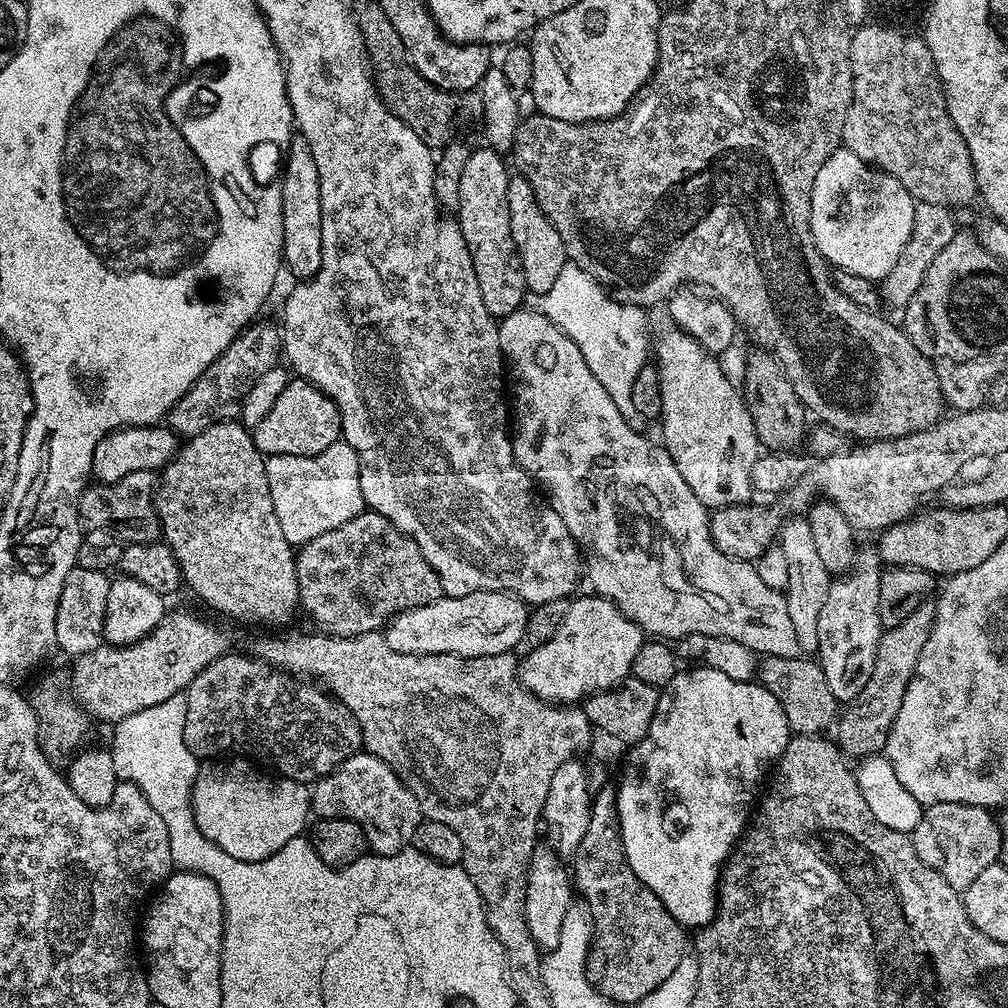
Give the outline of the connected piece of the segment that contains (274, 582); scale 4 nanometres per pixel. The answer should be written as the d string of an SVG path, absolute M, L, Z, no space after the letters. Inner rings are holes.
M229 422L216 424L210 430L191 437L176 453L158 476L158 487L154 493L156 513L160 519L160 531L163 539L172 547L172 553L180 563L180 575L183 583L192 587L196 596L201 596L210 607L232 620L245 620L248 624L288 624L292 615L298 612L300 595L298 594L298 578L296 577L296 552L294 545L286 542L286 534L282 534L282 526L278 526L278 514L274 514L274 502L270 502L270 482L266 478L266 457L254 446L252 434L243 423Z

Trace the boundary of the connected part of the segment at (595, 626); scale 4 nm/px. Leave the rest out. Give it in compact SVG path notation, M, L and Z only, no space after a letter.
M589 594L581 600L572 600L570 614L562 626L558 626L558 634L550 638L550 642L539 644L531 649L525 660L518 664L520 681L539 698L561 706L572 706L583 701L585 697L594 695L595 692L605 692L607 688L614 688L623 680L629 679L634 657L646 642L646 634L630 617L622 612L617 604L605 600L603 596Z

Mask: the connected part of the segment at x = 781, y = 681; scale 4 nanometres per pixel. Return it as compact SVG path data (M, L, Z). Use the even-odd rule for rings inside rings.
M764 656L758 664L758 680L782 706L786 722L793 733L814 736L831 729L838 716L838 701L830 694L826 674L815 659L795 656Z

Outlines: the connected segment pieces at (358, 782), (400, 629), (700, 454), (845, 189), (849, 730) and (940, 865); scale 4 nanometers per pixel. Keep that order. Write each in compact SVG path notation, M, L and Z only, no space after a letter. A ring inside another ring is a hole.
M366 750L355 752L353 756L346 758L346 762L339 764L329 776L324 776L311 785L310 808L321 820L346 818L358 822L366 834L369 849L378 856L393 856L394 853L409 847L422 819L420 803L414 798L411 790L401 782L396 771L386 762L382 762L382 758L372 756Z
M475 592L457 600L453 596L444 596L426 606L399 612L393 620L388 621L382 635L386 638L390 650L398 650L402 654L421 656L455 652L457 656L493 656L512 652L515 644L525 639L529 613L529 605L513 596L511 592Z
M672 326L669 332L664 332L660 337L654 340L654 363L660 370L660 381L662 382L662 414L659 423L664 424L664 437L662 443L670 458L674 458L674 466L678 466L678 474L686 478L686 486L698 494L698 498L710 510L725 508L728 504L747 504L753 499L752 483L750 482L750 466L754 466L757 456L761 455L762 445L760 439L756 437L756 427L752 421L752 415L748 412L748 405L744 403L744 397L734 385L728 381L728 376L724 373L724 368L719 364L717 357L709 352L703 344L697 342L694 337L689 336L687 332Z
M841 147L826 158L822 170L818 170L818 178L814 178L808 224L812 227L817 250L833 269L846 271L852 278L879 282L892 273L894 262L898 262L898 254L902 254L910 238L916 206L917 201L913 200L906 186L898 182L898 178L881 172L858 158L858 154Z
M929 602L918 606L918 610L914 610L910 618L898 622L898 626L884 628L881 631L878 654L874 662L874 674L870 674L870 682L866 682L862 694L858 694L858 698L847 701L845 708L848 709L845 712L843 709L839 713L838 723L834 728L837 736L835 739L849 757L867 758L883 753L894 718L898 714L898 709L902 707L906 686L912 680L914 670L918 666L922 646L926 646L926 638L930 638L935 617L935 603Z
M929 804L910 835L918 858L922 858L926 866L942 874L942 878L946 878L946 882L950 882L950 886L957 890L968 888L970 882L974 882L974 878L978 878L978 874L986 870L986 866L997 863L1000 858L1000 821L989 809L977 804Z

